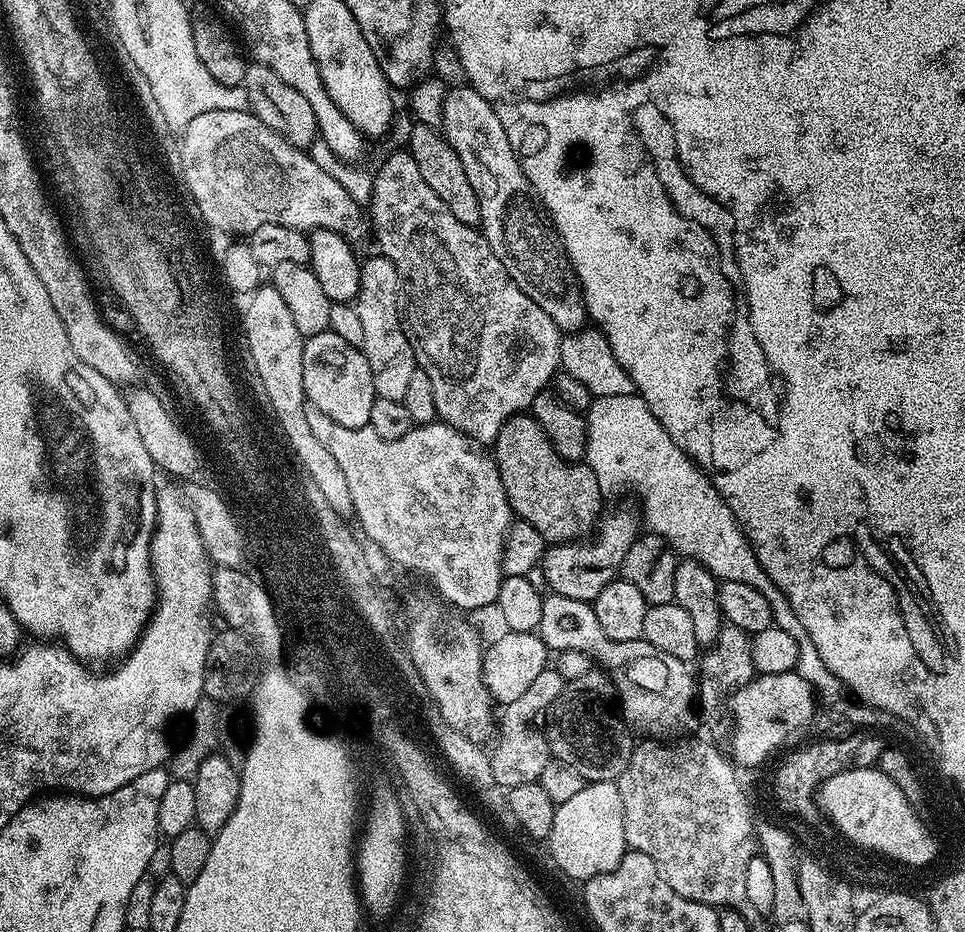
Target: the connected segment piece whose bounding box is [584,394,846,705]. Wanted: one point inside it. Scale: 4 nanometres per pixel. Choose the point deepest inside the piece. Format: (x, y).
(628, 449)

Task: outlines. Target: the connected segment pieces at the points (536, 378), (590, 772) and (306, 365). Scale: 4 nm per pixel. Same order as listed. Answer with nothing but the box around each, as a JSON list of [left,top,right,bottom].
[[370,150,562,445],[542,670,634,782],[302,330,378,428]]

